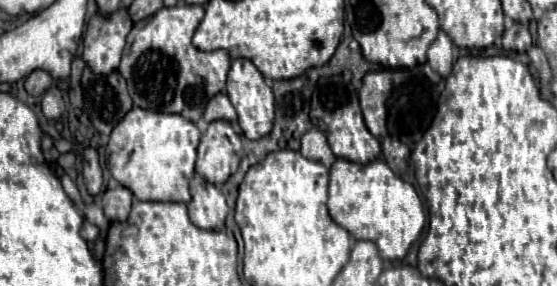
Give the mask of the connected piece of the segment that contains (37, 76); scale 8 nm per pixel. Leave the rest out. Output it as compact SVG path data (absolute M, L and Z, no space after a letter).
M34 71L34 73L30 73L30 77L26 79L26 83L24 83L24 87L26 87L26 91L30 93L30 95L42 95L50 85L54 83L54 79L50 77L50 73L46 73L46 71Z

